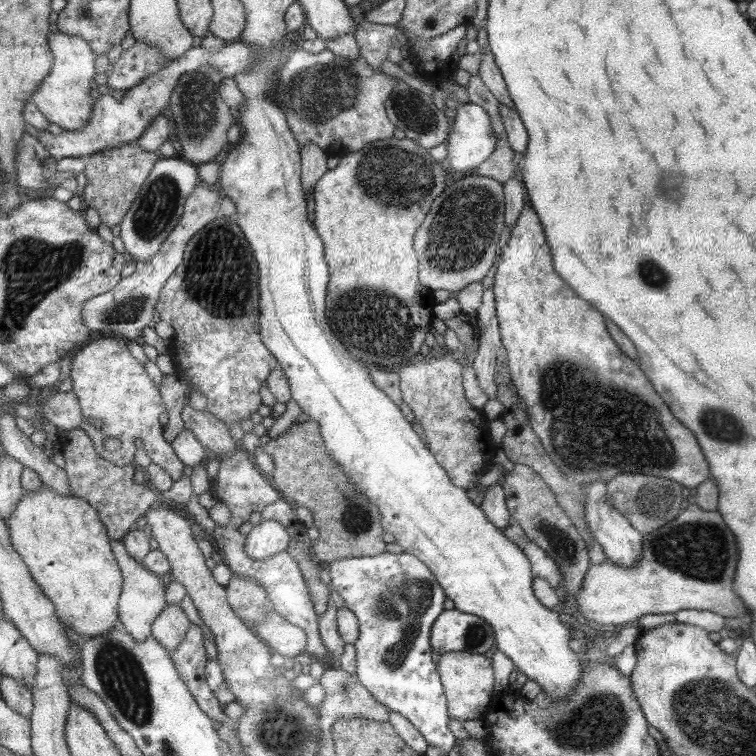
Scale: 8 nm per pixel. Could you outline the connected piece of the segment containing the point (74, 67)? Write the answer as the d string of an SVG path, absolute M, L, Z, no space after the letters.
M59 31L49 33L49 46L52 47L55 55L53 70L41 83L41 88L37 89L32 100L47 116L50 123L60 126L62 130L79 130L88 124L91 117L89 84L93 78L93 68L95 68L95 53L81 37Z

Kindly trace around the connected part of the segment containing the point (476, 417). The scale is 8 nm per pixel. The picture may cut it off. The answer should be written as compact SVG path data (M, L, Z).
M445 354L441 358L431 358L421 360L417 364L405 366L398 370L399 388L401 388L401 398L409 407L416 419L417 427L426 438L426 445L429 446L431 454L435 456L437 464L443 468L449 481L459 489L467 490L469 484L477 483L479 478L485 474L485 469L489 464L493 464L493 456L497 450L497 445L493 443L491 435L488 433L488 422L485 417L477 412L465 398L464 395L464 370L465 366L457 361L457 357Z

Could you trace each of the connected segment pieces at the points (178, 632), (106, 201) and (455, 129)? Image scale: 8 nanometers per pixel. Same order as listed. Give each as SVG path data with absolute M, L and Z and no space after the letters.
M179 605L165 606L164 612L157 616L152 624L152 637L157 639L161 646L168 652L177 649L177 644L183 640L189 620L185 618L183 610Z
M137 142L125 143L118 147L105 148L84 158L83 174L86 183L81 202L84 208L97 211L101 224L115 230L132 207L132 203L148 178L152 166L158 159L154 152L146 151Z
M460 102L455 109L455 116L451 119L449 134L446 138L447 154L444 160L455 172L469 172L479 166L495 148L495 134L491 128L488 114L479 106L473 103Z

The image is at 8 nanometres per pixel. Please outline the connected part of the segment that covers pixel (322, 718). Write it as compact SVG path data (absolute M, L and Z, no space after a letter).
M326 666L318 683L321 684L323 691L325 691L325 697L321 700L320 706L316 708L316 714L319 715L320 734L325 741L331 735L331 727L336 721L359 718L379 723L387 722L388 710L369 695L369 692L357 681L356 675Z

